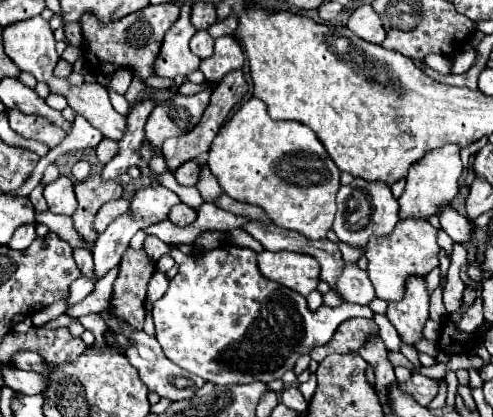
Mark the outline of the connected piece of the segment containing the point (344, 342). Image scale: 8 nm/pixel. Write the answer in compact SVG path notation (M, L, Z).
M349 319L341 323L333 339L325 347L317 347L309 353L313 361L323 361L331 353L353 353L367 341L367 337L377 335L377 323L373 319Z

